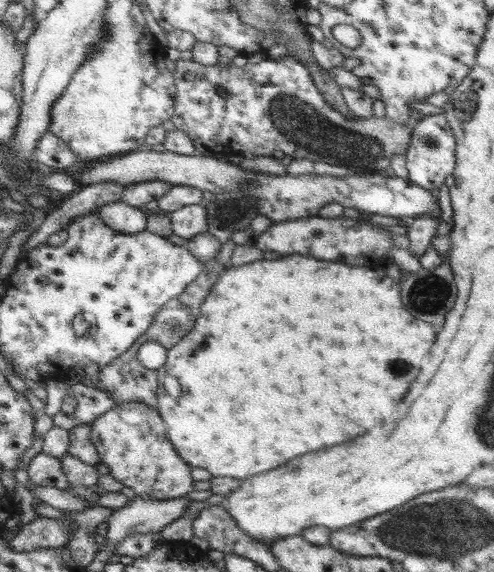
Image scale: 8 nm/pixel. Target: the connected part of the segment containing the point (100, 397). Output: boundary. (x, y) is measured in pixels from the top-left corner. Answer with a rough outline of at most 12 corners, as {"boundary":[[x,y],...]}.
{"boundary":[[81,382],[70,386],[74,412],[54,424],[69,431],[94,422],[117,405],[110,391]]}

